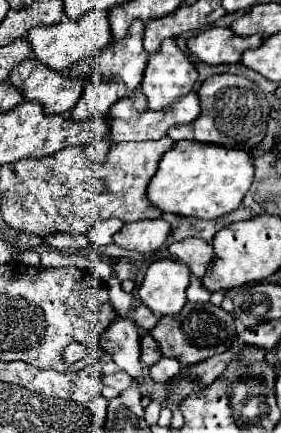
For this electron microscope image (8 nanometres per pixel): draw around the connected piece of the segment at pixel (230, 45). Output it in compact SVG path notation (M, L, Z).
M212 27L188 39L188 49L206 65L234 65L248 49L260 47L262 35L238 37L228 27Z

